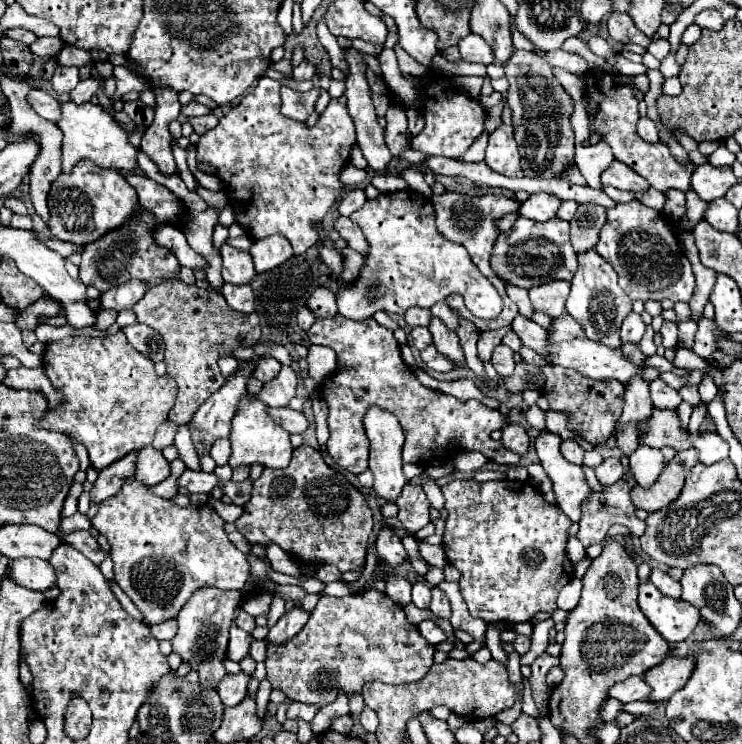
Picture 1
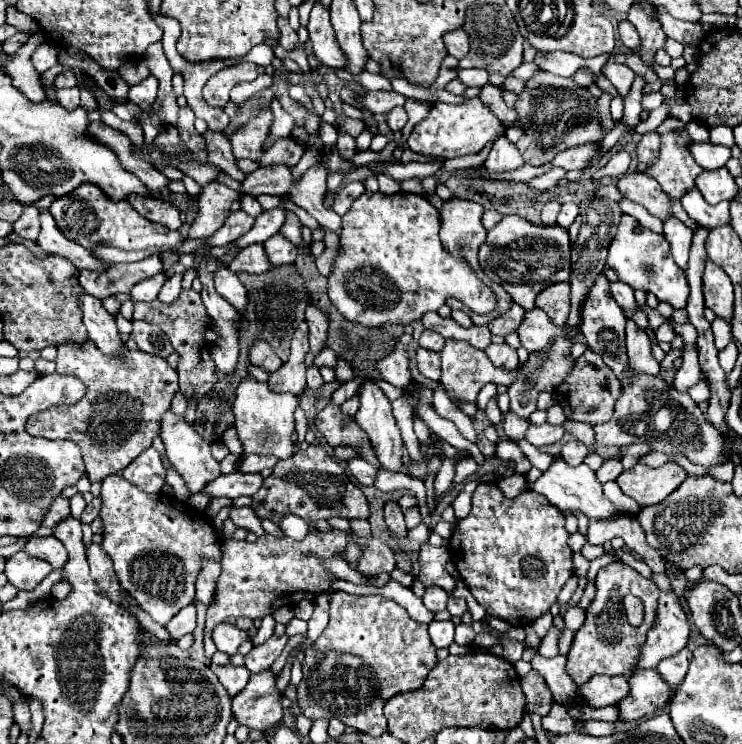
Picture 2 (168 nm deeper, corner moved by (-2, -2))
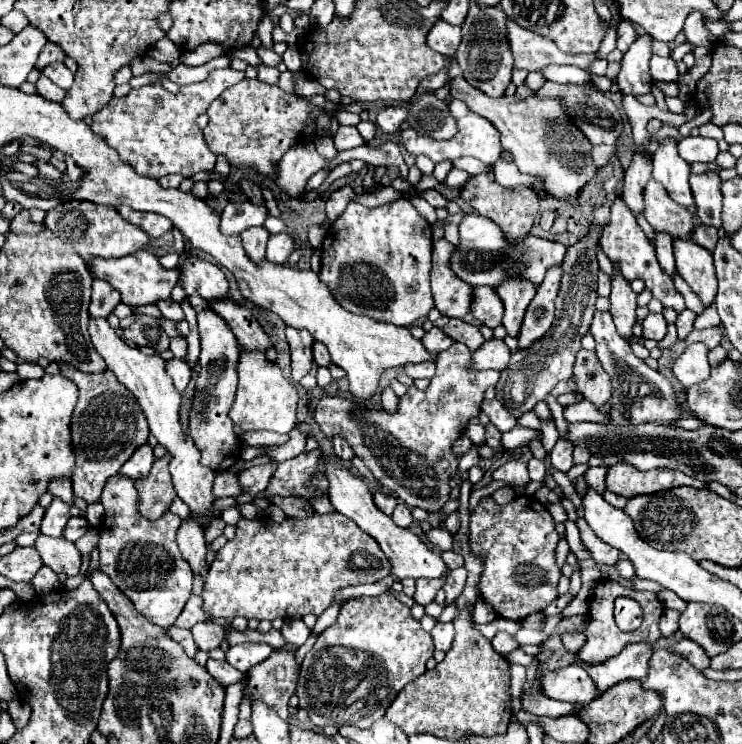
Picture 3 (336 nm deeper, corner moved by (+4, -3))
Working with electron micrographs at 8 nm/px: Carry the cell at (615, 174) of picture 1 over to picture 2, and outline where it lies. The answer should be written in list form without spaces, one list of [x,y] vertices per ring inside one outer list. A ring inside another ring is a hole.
[[[638,171],[626,173],[624,177],[618,179],[616,187],[626,199],[644,205],[658,219],[670,217],[670,197],[664,195],[658,181],[648,177],[646,173],[638,173]]]

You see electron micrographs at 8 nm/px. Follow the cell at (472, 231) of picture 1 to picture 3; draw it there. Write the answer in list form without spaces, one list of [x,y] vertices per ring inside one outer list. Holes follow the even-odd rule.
[[[436,240],[432,250],[432,296],[442,316],[464,318],[472,304],[472,286],[464,284],[450,270],[454,246],[448,240]]]

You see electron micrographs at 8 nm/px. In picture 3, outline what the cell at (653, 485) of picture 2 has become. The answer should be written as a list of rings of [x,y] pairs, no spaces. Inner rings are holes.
[[[618,462],[608,466],[608,472],[606,472],[606,488],[624,498],[638,496],[638,494],[652,494],[652,492],[676,488],[676,486],[706,488],[704,482],[668,468],[638,470],[630,462]]]

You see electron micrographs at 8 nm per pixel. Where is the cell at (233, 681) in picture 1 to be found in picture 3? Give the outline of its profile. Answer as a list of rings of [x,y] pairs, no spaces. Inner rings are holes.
[[[208,660],[206,662],[206,670],[222,684],[222,686],[230,686],[234,682],[240,682],[244,678],[242,672],[238,672],[234,666],[230,666],[226,660]]]

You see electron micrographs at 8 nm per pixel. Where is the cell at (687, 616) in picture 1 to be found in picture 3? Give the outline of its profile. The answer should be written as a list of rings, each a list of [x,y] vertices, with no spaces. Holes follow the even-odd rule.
[[[630,644],[618,656],[606,660],[606,664],[590,664],[588,676],[598,684],[598,694],[606,692],[610,686],[624,680],[642,680],[648,670],[648,660],[652,656],[650,644]]]

